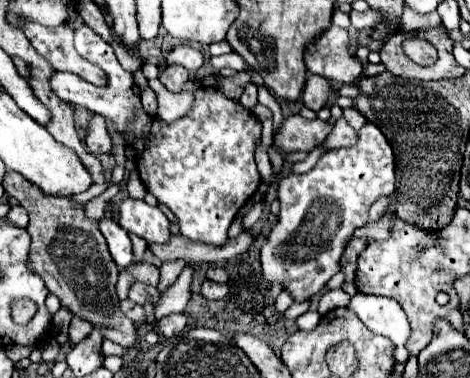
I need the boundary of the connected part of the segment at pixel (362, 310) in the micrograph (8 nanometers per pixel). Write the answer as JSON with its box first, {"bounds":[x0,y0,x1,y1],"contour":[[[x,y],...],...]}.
{"bounds":[349,293,411,347],"contour":[[[357,293],[351,297],[349,309],[365,323],[365,327],[377,335],[383,335],[403,347],[411,333],[409,321],[397,301],[391,301],[383,295],[363,295]]]}

